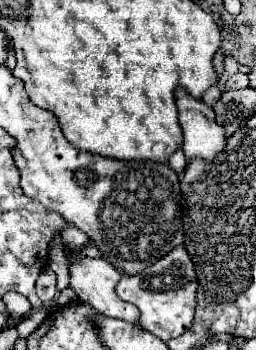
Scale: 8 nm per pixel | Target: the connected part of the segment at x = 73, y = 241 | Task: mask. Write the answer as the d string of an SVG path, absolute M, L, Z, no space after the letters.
M67 224L61 232L61 238L63 238L63 244L67 250L79 250L79 248L87 246L87 242L89 242L89 236L85 232L79 232L79 228L75 228L75 224Z

